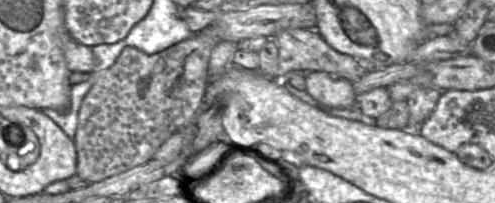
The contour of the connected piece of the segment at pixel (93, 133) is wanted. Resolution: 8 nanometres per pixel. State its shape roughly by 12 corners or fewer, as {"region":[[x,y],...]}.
{"region":[[210,25],[156,53],[127,46],[90,79],[77,175],[154,156],[201,111]]}

